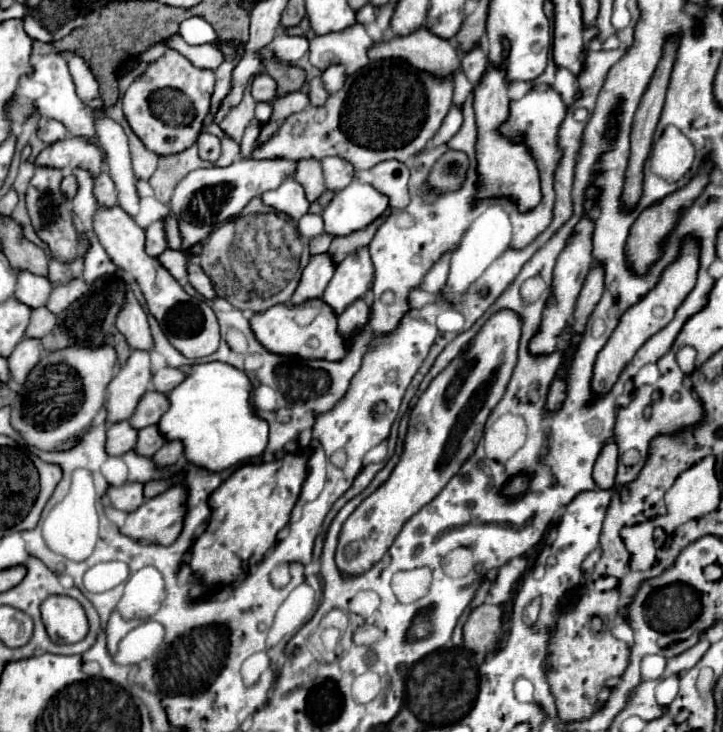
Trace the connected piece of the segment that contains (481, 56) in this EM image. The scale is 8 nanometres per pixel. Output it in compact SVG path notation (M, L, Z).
M476 47L462 57L462 71L472 85L478 85L482 81L486 69L488 69L488 57L482 47Z

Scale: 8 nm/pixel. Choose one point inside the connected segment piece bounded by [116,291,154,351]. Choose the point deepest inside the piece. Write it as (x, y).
(132, 323)

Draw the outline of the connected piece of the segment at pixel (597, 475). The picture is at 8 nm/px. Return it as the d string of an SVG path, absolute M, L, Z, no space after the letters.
M614 441L606 443L596 465L594 465L594 483L600 489L612 489L614 487L614 475L616 475L616 463L618 463L618 447Z

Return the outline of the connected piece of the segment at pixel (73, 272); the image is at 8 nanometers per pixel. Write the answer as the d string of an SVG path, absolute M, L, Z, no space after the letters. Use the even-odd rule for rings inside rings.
M78 257L72 263L60 263L56 259L50 259L50 273L48 279L54 285L64 285L68 281L82 277L82 257Z

